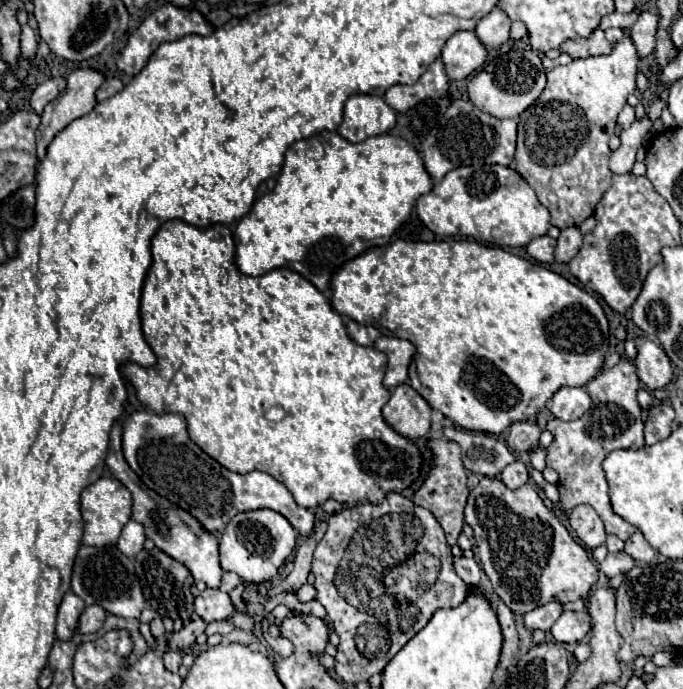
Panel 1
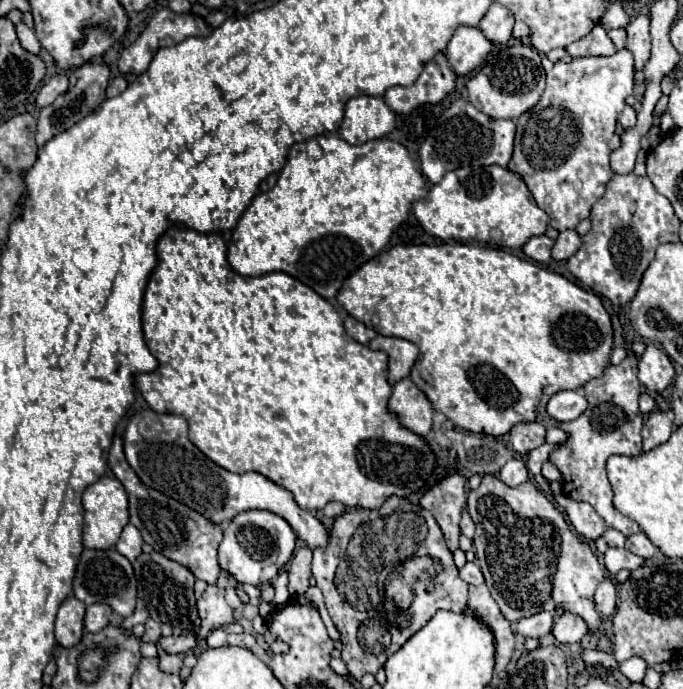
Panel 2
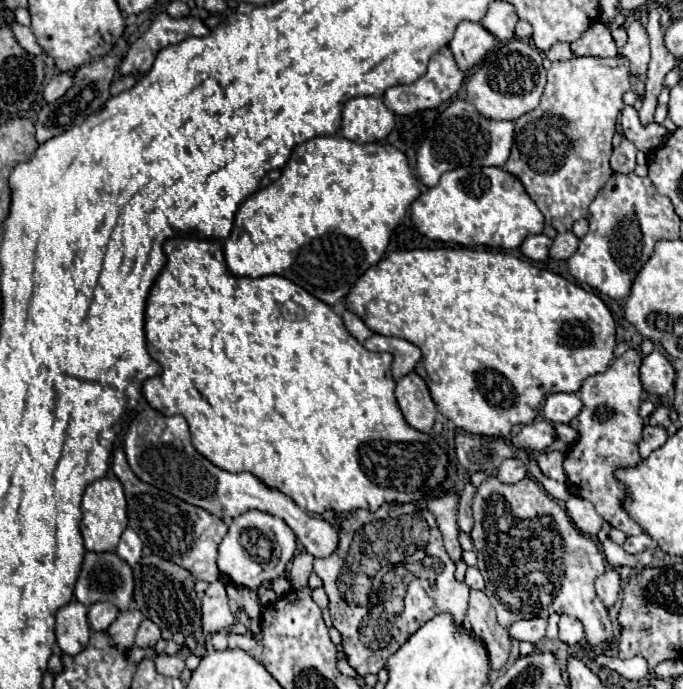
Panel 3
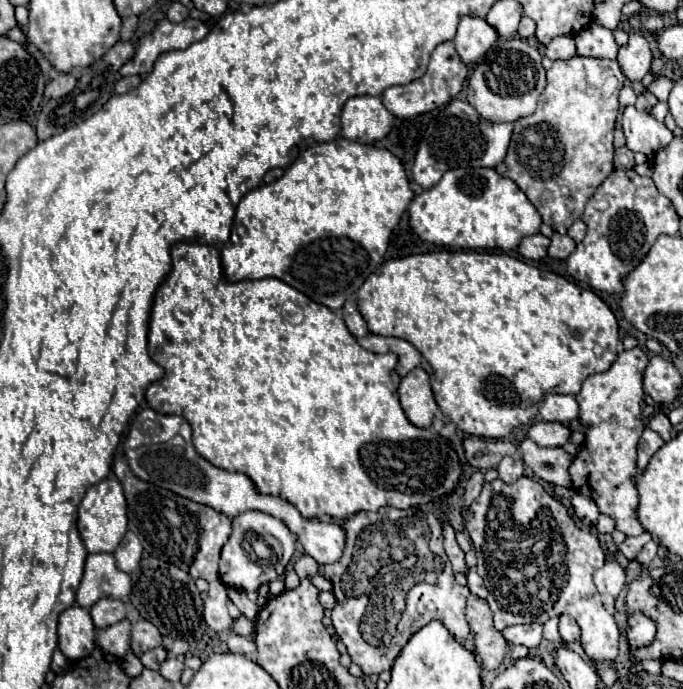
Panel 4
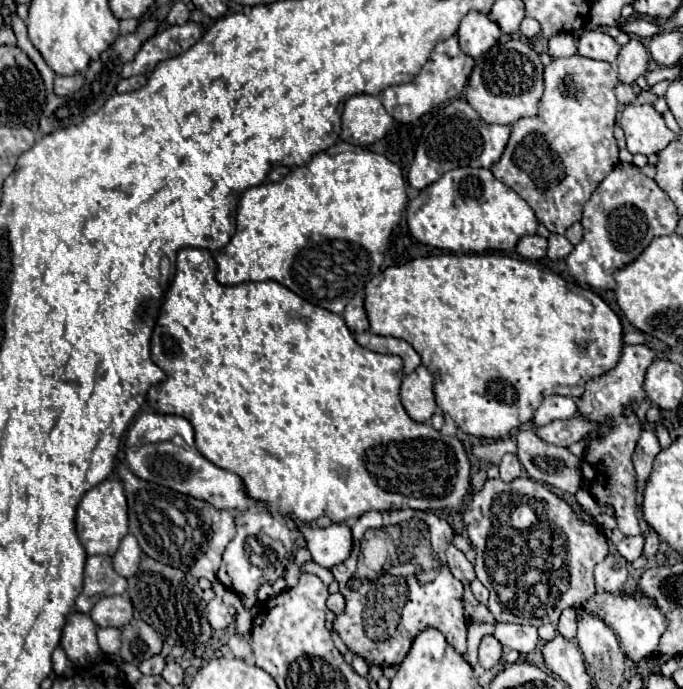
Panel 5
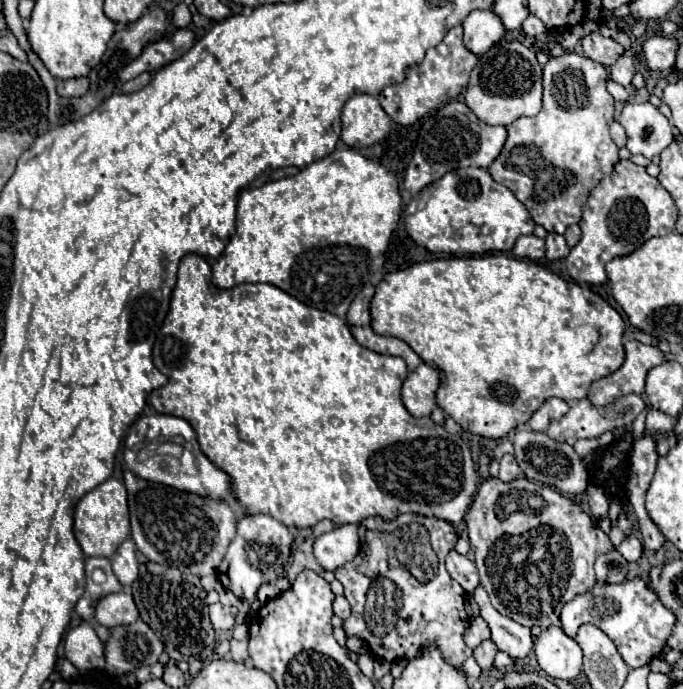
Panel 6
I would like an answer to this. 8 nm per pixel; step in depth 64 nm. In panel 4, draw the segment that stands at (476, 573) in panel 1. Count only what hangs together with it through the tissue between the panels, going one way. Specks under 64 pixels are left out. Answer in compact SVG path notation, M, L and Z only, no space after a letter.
M470 568L468 570L468 588L470 588L470 592L472 594L476 594L478 598L486 598L486 594L488 594L488 590L486 590L486 586L484 586L484 582L482 582L482 578L476 574L476 570L474 568Z

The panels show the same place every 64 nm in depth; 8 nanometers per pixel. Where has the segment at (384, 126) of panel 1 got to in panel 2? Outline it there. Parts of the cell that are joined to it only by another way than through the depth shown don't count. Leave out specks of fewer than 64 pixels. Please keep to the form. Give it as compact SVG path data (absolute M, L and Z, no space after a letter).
M356 96L346 102L340 136L350 144L384 138L394 128L396 114L380 96Z

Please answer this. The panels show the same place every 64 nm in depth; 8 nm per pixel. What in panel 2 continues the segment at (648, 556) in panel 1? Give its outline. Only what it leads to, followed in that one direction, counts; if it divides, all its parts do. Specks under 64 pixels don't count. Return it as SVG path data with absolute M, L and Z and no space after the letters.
M640 532L640 534L626 538L626 550L630 550L632 554L638 554L642 558L650 558L654 554L656 546L648 540L648 536L644 532Z

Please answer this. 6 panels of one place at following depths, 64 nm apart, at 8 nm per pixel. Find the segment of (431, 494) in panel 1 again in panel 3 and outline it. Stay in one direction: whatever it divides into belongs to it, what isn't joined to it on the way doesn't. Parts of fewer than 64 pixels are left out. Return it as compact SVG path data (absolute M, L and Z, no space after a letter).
M450 494L450 496L442 496L442 498L436 498L436 500L430 500L428 508L436 516L438 528L442 532L442 536L444 536L444 548L446 548L448 556L454 562L462 560L462 548L458 544L458 524L456 524L456 518L458 518L458 496Z

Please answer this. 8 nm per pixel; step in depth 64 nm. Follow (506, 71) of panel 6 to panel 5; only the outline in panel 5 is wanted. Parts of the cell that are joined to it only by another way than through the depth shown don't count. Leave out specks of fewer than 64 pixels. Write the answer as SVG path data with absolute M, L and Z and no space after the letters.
M500 42L476 60L466 88L466 100L484 122L510 126L518 118L538 114L538 104L542 98L542 72L544 66L538 54L526 42Z

